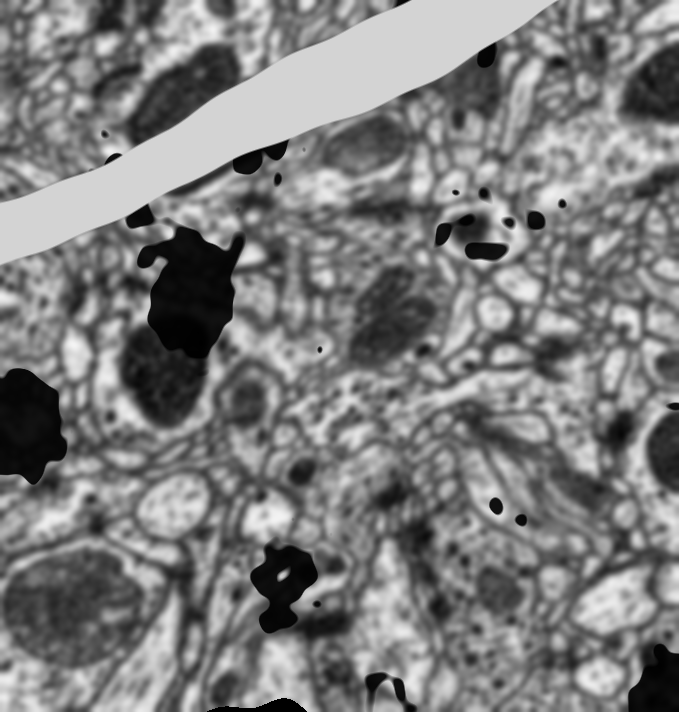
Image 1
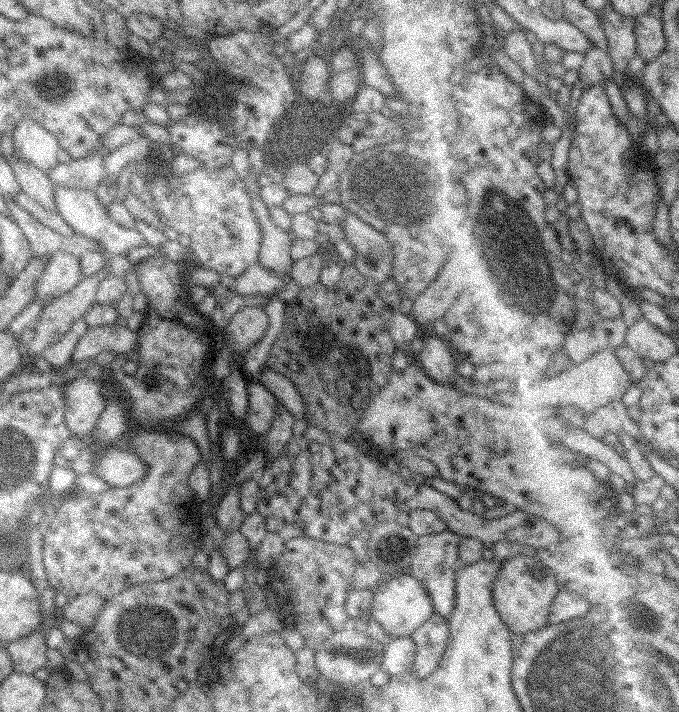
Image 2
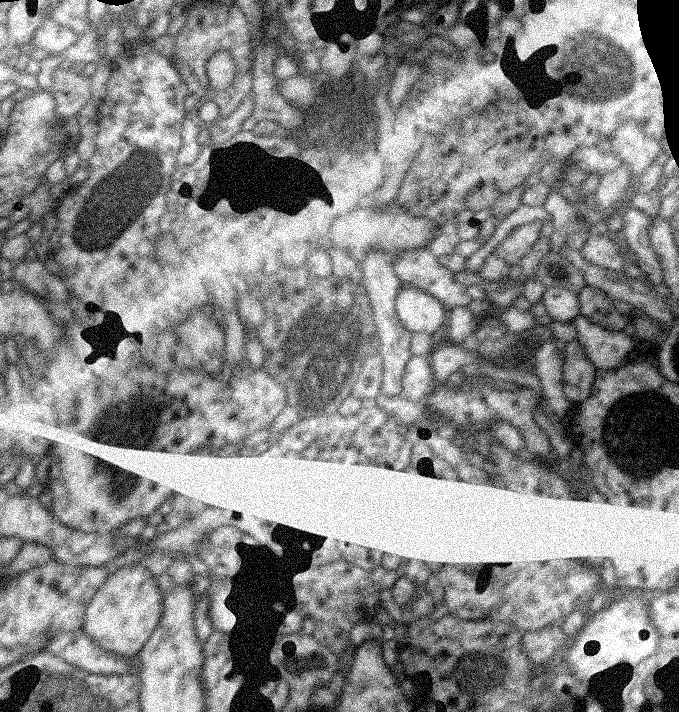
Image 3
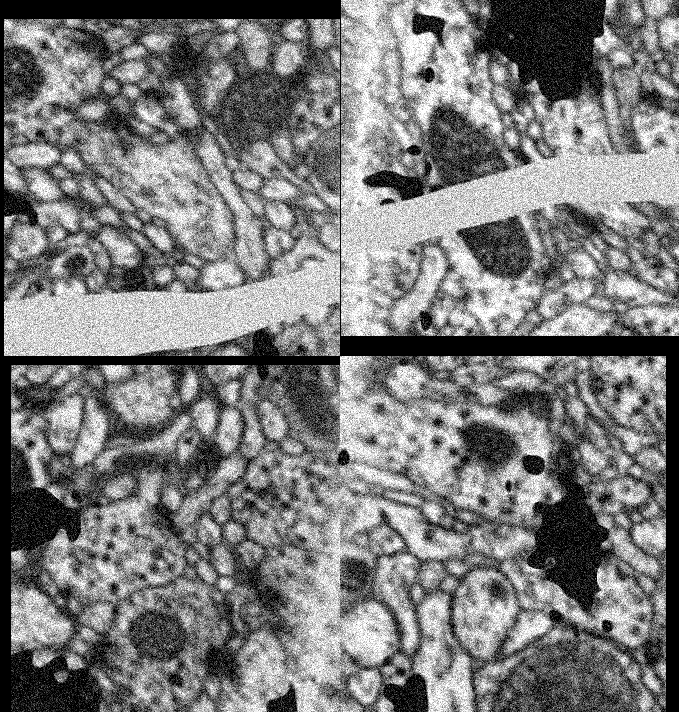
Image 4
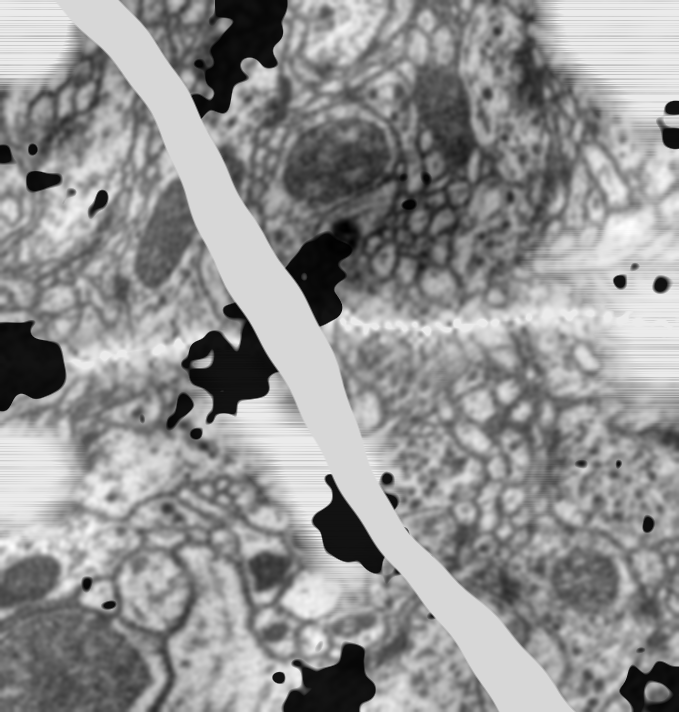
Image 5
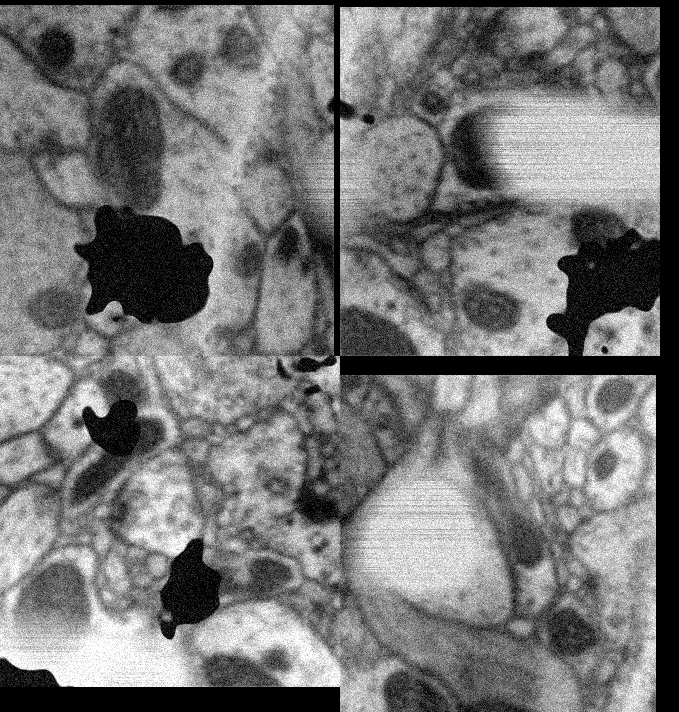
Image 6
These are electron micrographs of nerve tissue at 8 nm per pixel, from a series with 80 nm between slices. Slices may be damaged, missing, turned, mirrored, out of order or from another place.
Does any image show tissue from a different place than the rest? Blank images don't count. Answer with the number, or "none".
6

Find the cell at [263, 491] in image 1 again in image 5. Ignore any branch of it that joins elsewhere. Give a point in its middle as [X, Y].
[313, 595]

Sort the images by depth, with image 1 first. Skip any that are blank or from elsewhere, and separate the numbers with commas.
1, 3, 4, 2, 5

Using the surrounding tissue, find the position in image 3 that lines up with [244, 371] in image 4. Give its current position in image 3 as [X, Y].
[399, 319]

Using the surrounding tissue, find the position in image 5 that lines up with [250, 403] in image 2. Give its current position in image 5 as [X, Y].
[495, 398]

